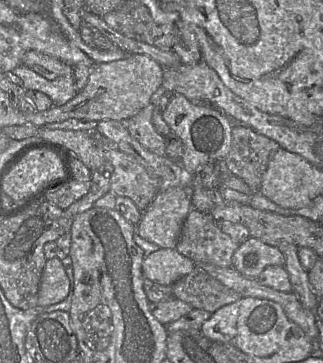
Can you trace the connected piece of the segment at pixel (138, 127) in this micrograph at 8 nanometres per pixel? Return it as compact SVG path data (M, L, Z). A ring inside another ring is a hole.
M148 104L138 114L125 121L125 126L129 133L135 138L144 148L158 154L165 155L167 138L158 133L153 126L152 116L155 105Z

